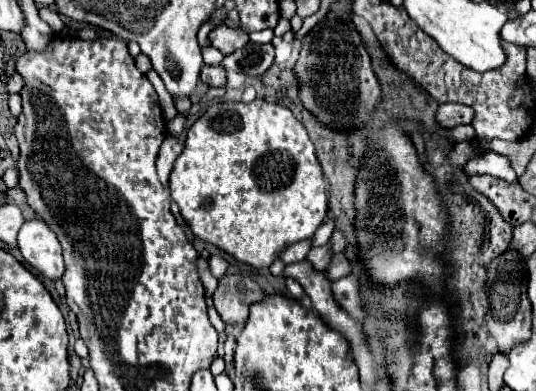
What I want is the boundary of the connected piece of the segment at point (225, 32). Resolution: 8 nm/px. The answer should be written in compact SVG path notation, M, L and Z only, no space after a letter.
M226 25L216 27L210 35L210 45L216 47L222 55L230 55L236 49L242 49L248 43L248 35L244 29L230 29Z

